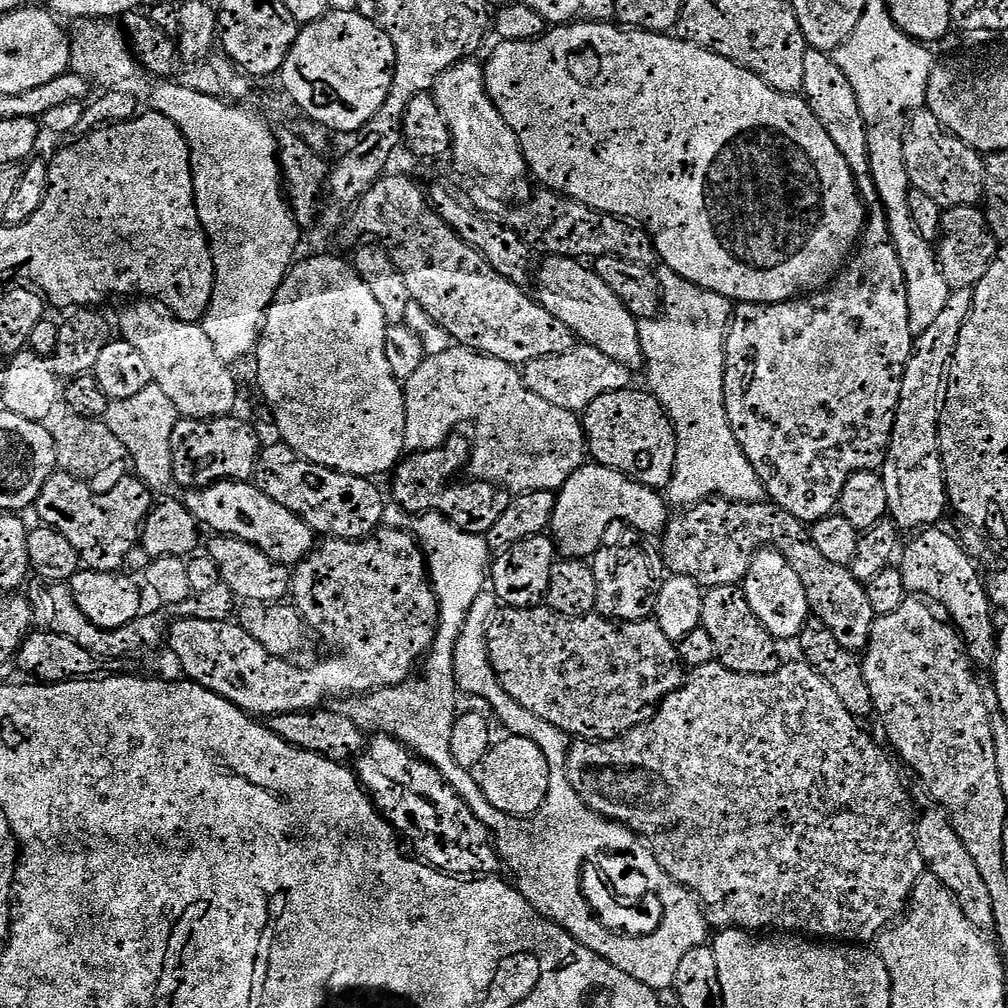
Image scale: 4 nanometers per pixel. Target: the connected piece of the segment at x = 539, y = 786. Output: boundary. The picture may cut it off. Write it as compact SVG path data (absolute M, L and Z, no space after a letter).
M511 734L503 738L505 740L501 744L500 741L493 743L488 749L488 756L478 776L480 790L498 810L506 814L525 818L534 816L548 801L552 764L547 760L549 757L546 753L534 742Z

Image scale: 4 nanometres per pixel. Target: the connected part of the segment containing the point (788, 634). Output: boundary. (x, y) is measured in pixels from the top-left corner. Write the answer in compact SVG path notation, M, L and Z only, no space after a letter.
M760 549L751 562L751 568L742 587L755 616L763 622L768 633L775 636L777 641L792 640L805 631L804 626L812 614L805 586L798 572L781 552L775 549Z

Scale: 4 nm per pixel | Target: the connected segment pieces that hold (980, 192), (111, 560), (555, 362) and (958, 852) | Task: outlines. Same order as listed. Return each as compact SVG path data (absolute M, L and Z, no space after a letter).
M920 110L911 117L910 127L904 134L904 157L909 185L922 190L922 194L930 194L941 208L976 206L985 199L985 157L944 128L932 112Z
M57 470L52 473L51 478L42 486L42 494L38 494L34 505L34 512L40 515L41 525L54 528L74 546L74 550L81 558L81 561L93 572L118 572L125 566L128 555L132 552L132 547L137 547L142 536L142 529L148 513L154 507L153 489L149 488L143 480L139 478L129 478L118 482L114 490L109 492L96 492L89 484L78 479L77 476L70 475L69 472Z
M577 346L566 354L538 358L523 365L522 375L526 386L534 390L538 398L546 398L546 402L577 414L583 413L596 398L602 398L602 394L631 388L634 384L633 373L626 366L614 362L614 358L606 358L602 350L587 346Z
M939 806L931 807L919 813L916 825L916 841L922 858L930 865L930 872L940 879L937 881L955 896L958 906L972 924L991 926L994 922L994 905L990 902L990 890L977 863L970 858L970 850L966 850L962 838L958 838L952 817Z

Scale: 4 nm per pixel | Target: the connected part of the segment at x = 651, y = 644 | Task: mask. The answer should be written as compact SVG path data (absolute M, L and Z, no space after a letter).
M547 606L538 608L505 607L503 610L497 611L496 620L488 631L490 660L494 666L496 677L506 692L516 702L526 706L526 710L530 710L530 714L550 722L550 726L554 726L558 733L565 734L565 732L569 732L570 735L576 736L572 738L579 738L584 742L615 740L616 737L623 736L625 732L631 731L632 728L636 728L640 724L645 724L647 720L651 720L655 716L657 708L664 703L664 697L676 691L686 679L686 668L684 672L683 666L680 665L680 652L676 648L679 647L670 638L666 638L666 634L662 634L662 630L656 624L655 619L613 622L605 620L599 614L583 618L579 616L563 616Z

